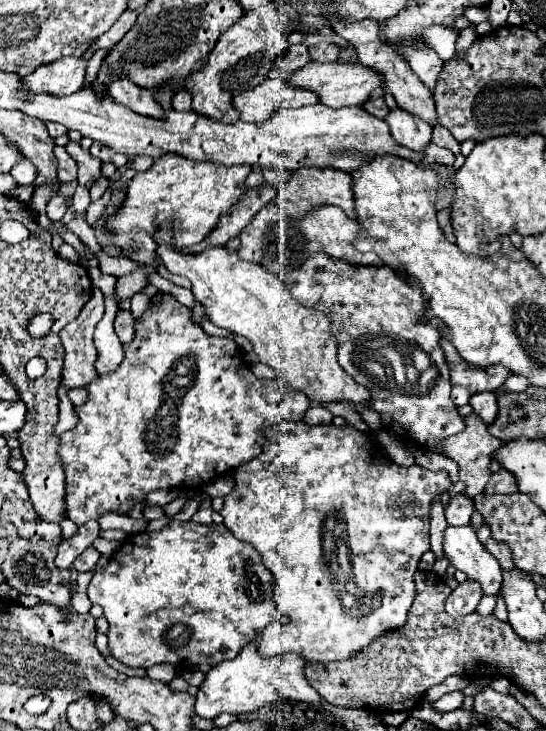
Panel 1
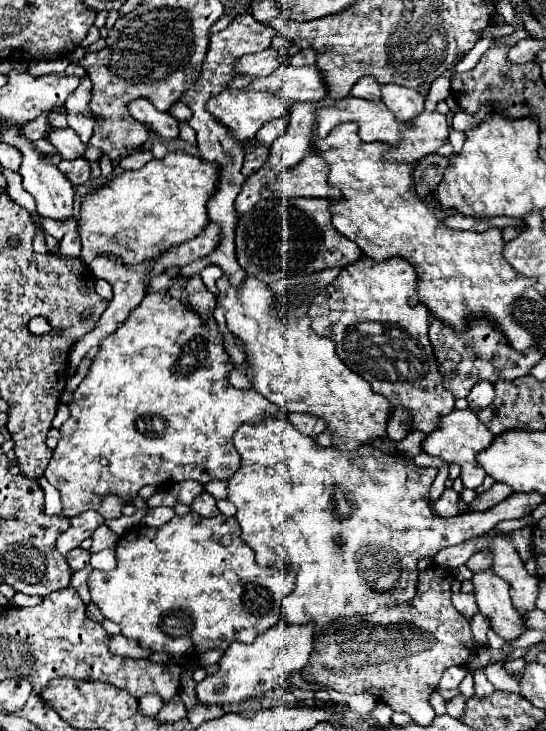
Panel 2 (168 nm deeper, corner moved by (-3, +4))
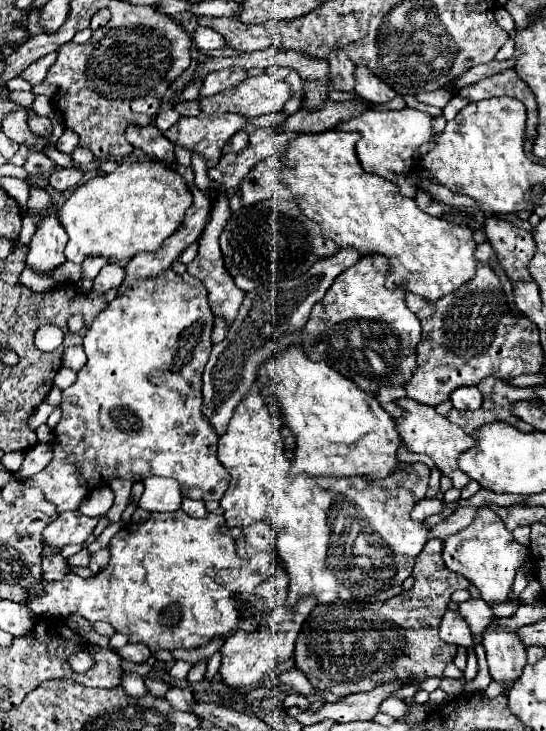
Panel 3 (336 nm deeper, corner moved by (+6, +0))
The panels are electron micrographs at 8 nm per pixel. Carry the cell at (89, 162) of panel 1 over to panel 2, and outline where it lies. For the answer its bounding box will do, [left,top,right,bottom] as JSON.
[45,128,85,160]

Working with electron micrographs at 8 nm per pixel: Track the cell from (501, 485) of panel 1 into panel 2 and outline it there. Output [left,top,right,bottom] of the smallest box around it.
[469,482,511,512]

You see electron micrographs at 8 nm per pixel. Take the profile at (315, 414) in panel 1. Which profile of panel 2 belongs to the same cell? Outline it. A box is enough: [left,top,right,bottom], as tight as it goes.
[287,414,325,438]

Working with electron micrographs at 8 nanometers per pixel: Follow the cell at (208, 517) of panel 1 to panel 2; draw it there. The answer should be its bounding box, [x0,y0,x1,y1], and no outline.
[191,492,219,518]

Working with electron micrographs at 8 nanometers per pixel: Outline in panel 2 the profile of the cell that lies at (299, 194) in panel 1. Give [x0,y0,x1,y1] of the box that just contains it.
[265,154,341,198]

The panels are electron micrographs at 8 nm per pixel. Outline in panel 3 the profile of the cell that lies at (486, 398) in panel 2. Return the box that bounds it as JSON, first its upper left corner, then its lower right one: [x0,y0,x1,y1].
[450,386,482,410]

